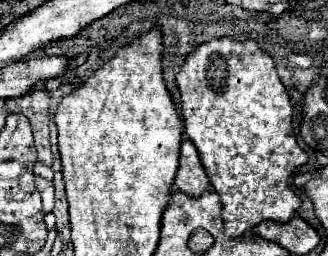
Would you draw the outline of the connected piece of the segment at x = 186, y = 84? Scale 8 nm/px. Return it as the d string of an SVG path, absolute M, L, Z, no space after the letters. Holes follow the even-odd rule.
M220 37L200 43L178 71L178 89L184 115L184 131L196 145L200 161L208 173L214 191L220 195L224 233L228 237L242 237L262 221L286 223L300 207L300 199L288 187L292 171L308 161L308 155L298 147L292 129L290 97L276 73L272 57L258 47L254 39L234 41ZM216 41L222 47L216 47Z

